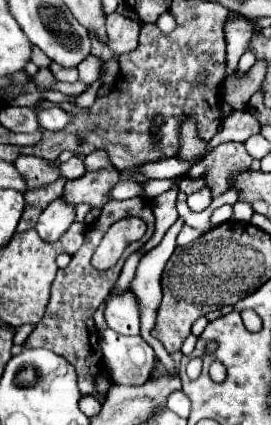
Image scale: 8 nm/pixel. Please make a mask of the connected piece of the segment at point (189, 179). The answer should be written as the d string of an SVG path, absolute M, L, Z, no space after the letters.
M226 142L212 150L202 164L192 166L188 176L181 178L179 190L186 194L194 194L200 188L210 188L212 196L218 196L230 188L232 174L248 170L252 158L248 158L245 144L242 142Z

